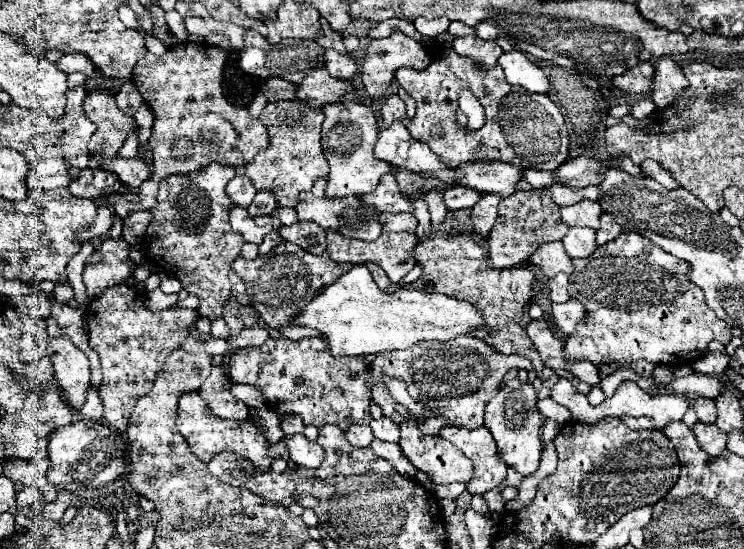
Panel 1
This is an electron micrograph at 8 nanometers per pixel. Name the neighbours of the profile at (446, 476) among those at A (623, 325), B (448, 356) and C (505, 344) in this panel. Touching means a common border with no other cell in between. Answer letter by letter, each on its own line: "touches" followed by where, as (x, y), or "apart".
A: apart
B: touches (409, 420)
C: apart

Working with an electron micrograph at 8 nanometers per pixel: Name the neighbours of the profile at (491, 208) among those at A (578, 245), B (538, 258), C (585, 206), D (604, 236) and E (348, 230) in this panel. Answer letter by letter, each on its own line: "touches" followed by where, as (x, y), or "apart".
A: apart
B: apart
C: apart
D: apart
E: apart

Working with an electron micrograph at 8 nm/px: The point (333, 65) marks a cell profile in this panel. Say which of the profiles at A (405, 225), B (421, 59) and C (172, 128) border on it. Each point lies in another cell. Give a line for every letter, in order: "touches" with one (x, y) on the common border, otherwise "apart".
A: apart
B: touches (360, 65)
C: apart

